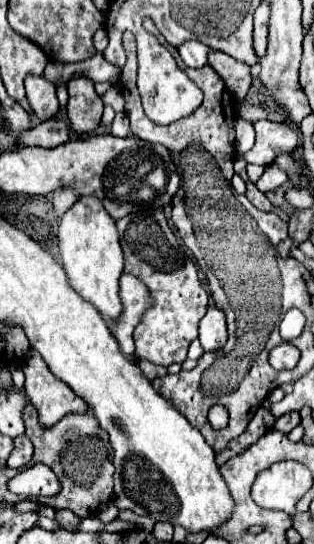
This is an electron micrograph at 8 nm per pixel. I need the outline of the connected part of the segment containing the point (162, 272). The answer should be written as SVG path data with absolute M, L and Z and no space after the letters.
M162 210L130 214L116 222L124 250L124 272L140 278L150 290L152 304L134 330L136 356L160 366L184 362L190 342L198 336L198 322L206 314L208 294L200 284L194 262L186 256Z

